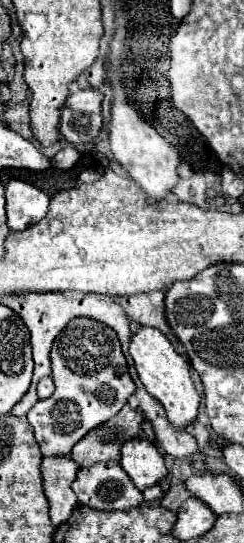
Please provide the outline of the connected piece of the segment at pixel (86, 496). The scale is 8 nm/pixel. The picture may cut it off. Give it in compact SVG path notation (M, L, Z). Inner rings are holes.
M97 463L97 467L79 469L73 491L79 503L91 509L131 509L143 503L141 491L129 483L129 475L119 463Z

